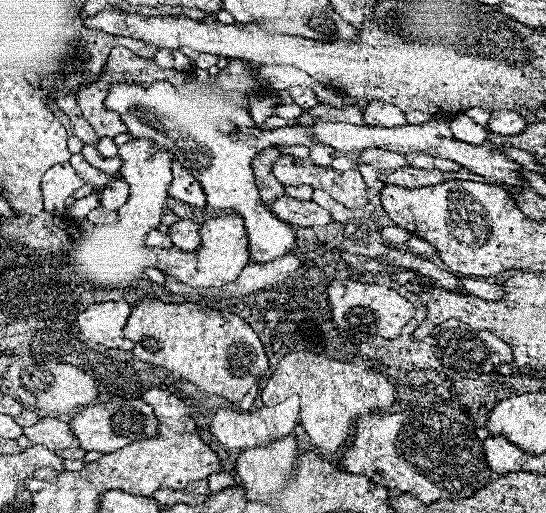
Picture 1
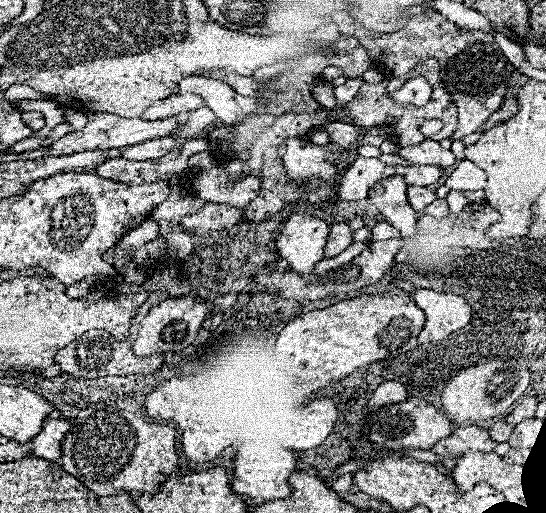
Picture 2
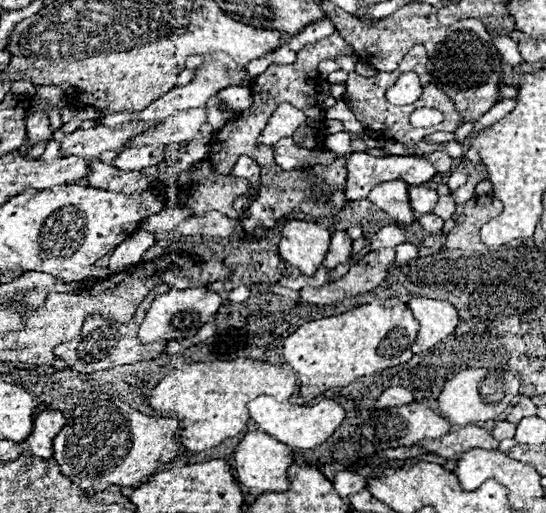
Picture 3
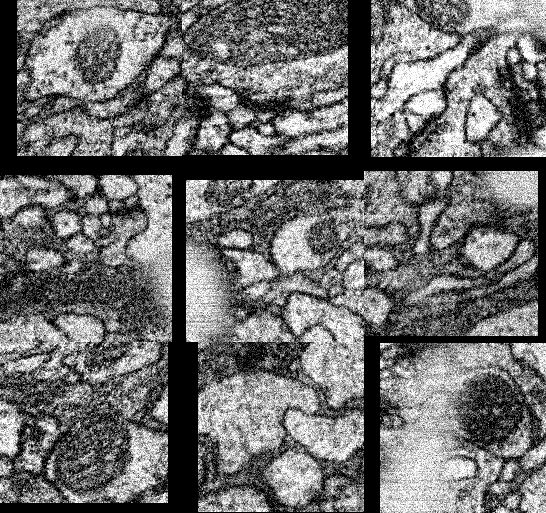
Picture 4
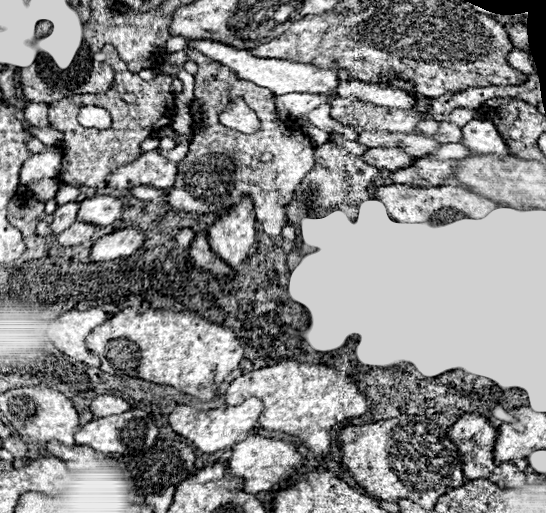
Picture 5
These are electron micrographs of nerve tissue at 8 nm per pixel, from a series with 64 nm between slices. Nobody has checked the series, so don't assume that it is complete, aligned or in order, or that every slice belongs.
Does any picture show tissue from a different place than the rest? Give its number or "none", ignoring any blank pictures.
none

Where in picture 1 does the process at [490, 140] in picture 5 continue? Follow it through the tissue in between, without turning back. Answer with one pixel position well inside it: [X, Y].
[508, 123]

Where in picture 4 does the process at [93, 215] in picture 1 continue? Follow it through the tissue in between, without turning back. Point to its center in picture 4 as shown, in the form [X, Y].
[92, 223]

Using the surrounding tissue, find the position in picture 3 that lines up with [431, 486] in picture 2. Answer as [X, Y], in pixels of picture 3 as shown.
[438, 483]

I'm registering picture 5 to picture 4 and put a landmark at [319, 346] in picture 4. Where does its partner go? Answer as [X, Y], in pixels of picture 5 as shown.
[222, 340]

